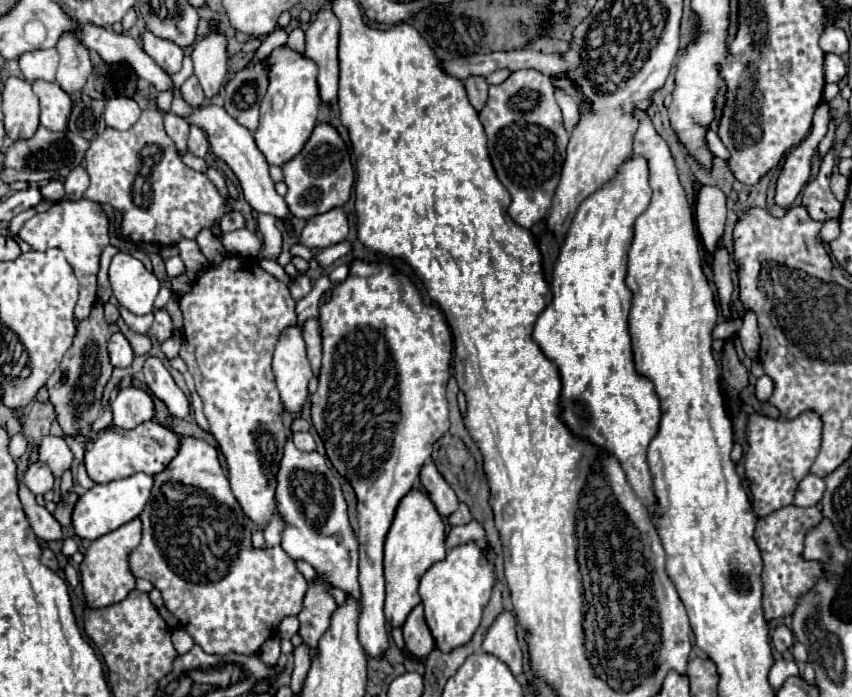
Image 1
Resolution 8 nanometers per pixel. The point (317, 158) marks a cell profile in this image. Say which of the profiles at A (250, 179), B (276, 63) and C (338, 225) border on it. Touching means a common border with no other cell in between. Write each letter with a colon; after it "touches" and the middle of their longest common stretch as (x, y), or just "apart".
A: touches (286, 204)
B: touches (302, 147)
C: touches (324, 212)

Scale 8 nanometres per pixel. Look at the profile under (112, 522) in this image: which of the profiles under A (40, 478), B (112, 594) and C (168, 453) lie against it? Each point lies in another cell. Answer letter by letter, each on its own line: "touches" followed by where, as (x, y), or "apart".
A: apart
B: touches (115, 528)
C: touches (126, 476)

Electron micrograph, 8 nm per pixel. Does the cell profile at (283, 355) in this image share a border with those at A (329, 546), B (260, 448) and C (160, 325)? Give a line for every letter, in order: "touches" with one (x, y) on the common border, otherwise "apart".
A: apart
B: touches (273, 370)
C: apart

